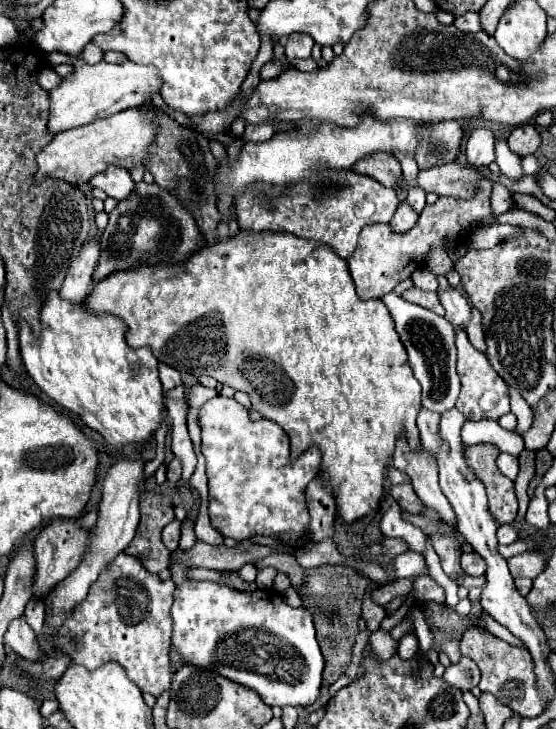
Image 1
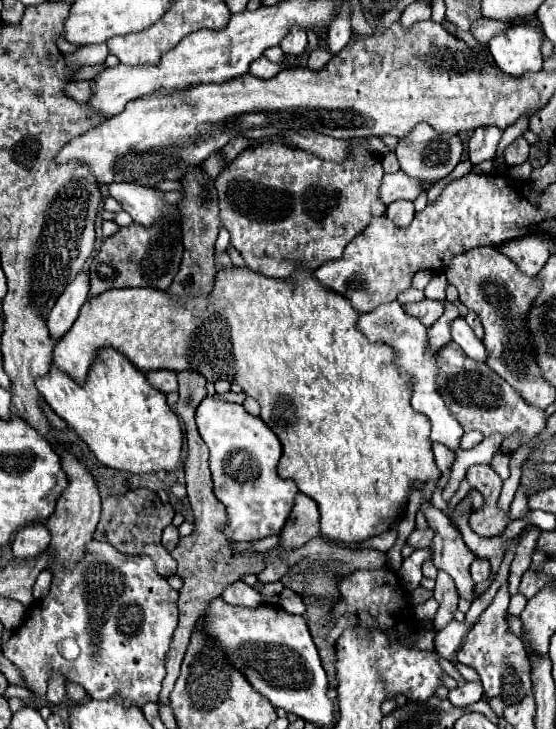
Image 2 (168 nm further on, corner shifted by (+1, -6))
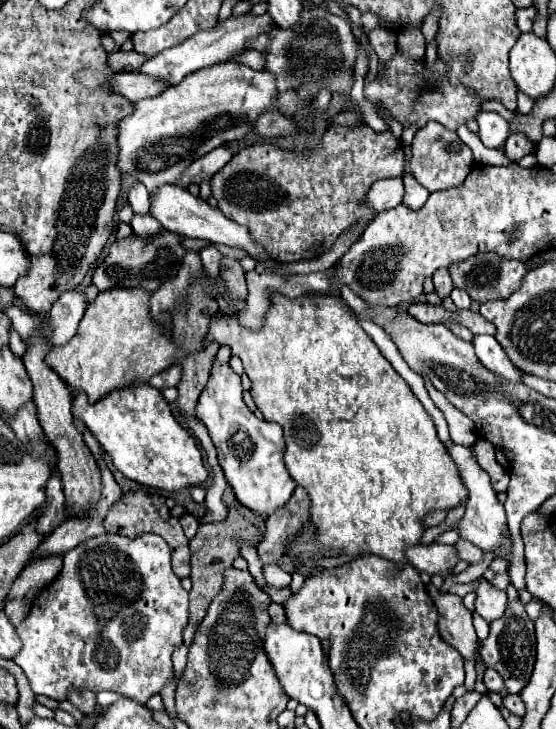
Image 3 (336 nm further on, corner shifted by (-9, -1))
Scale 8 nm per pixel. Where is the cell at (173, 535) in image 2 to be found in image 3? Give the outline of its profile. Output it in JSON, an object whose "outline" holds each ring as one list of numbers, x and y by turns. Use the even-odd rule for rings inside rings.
{"outline":[[184,514,184,516,180,516,180,524,182,524,184,534,186,534,188,540,190,540,190,538,196,534,196,530,198,530,198,520,196,520,192,514]]}

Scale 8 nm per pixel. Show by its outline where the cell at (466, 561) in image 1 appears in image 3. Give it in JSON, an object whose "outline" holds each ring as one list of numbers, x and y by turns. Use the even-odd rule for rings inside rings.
{"outline":[[490,568,484,572,484,578,486,578,492,586,496,586,496,588,500,588,500,590,504,590,504,588,508,586,508,582,510,582,510,578,508,578,506,572,504,572,504,574,496,574,496,572,492,572]]}

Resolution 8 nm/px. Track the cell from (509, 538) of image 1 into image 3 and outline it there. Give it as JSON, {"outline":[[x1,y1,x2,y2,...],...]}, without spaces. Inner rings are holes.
{"outline":[[520,600,508,602,508,610,504,612,504,618,490,622,490,634,486,640,480,642,478,656,486,668,492,668,502,674,504,686,510,694,520,694,520,690,530,682,536,662,536,636,534,636,534,624,528,618]]}

